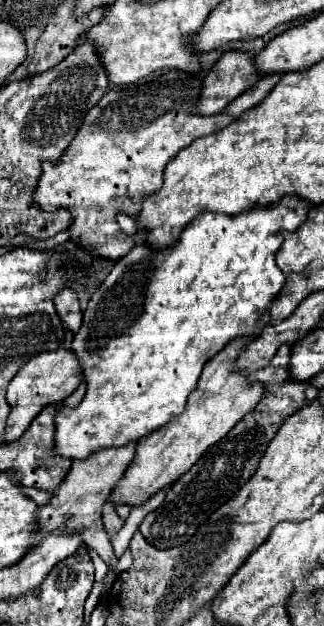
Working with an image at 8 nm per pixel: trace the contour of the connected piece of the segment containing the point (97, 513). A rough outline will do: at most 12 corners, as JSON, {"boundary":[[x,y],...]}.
{"boundary":[[137,442],[73,460],[39,508],[39,534],[79,532],[117,566],[101,506]]}

